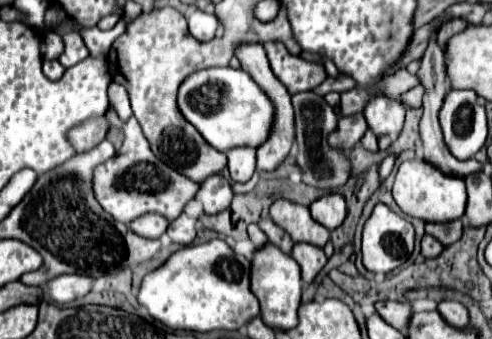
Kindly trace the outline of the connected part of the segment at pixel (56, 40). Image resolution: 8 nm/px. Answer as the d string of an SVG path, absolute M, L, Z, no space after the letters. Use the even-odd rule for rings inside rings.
M57 32L45 33L41 41L41 53L44 59L55 60L63 53L63 40Z

